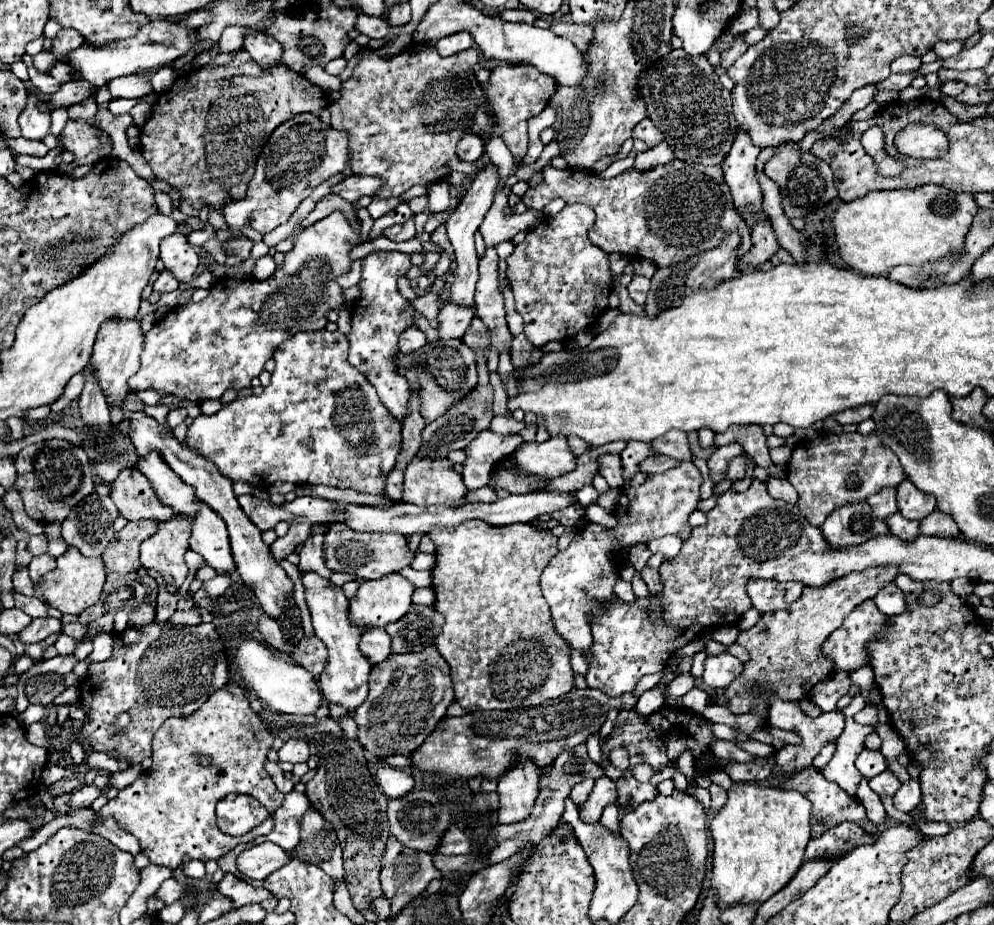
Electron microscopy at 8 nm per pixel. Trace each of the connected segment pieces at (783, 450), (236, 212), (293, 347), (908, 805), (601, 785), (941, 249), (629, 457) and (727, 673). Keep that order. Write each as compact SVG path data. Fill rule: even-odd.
M787 445L771 449L771 459L773 459L773 463L775 463L775 465L787 465L789 459L791 459L791 451L793 451L793 449L787 447Z
M299 113L297 117L281 123L265 147L261 149L255 165L255 175L247 185L245 197L239 201L229 201L223 207L223 215L229 229L229 239L237 239L243 233L247 219L251 227L259 233L269 233L283 225L297 205L325 179L343 173L349 161L349 133L325 127L317 115Z
M319 329L319 331L299 331L295 333L291 339L283 341L279 345L279 349L275 349L273 359L275 359L275 371L271 373L271 383L263 389L261 395L255 397L237 397L235 401L223 405L223 409L215 415L199 415L187 431L185 437L185 445L189 445L189 449L197 451L199 455L203 455L207 461L211 461L221 475L229 477L231 481L247 481L259 487L259 481L265 483L275 483L275 481L289 481L289 483L309 483L309 485L327 485L327 487L339 487L339 489L355 489L361 493L371 493L371 495L381 495L383 487L385 487L385 475L395 467L397 455L401 453L401 421L395 419L389 409L381 403L381 399L375 393L375 387L363 377L363 373L359 369L355 369L349 361L347 361L347 349L349 349L349 341L341 331L327 331L327 329Z
M909 779L901 785L901 789L893 795L893 805L899 811L913 811L921 801L921 789L919 789L919 781L917 779Z
M599 777L595 781L595 787L593 787L593 793L591 797L587 799L587 805L583 805L579 809L581 813L581 819L587 821L587 823L597 823L603 809L609 805L609 803L615 803L617 801L617 783L609 777Z
M921 185L921 187L915 187L915 189L893 189L893 191L871 191L867 193L867 197L857 197L853 201L847 201L843 203L835 213L833 213L833 231L835 231L835 245L837 245L837 251L839 251L839 257L857 273L861 275L887 275L891 271L891 267L895 265L921 265L925 261L937 261L937 259L943 259L951 253L959 253L963 249L963 237L967 235L967 229L971 227L971 217L977 213L977 207L975 207L975 201L973 201L973 195L971 193L955 193L955 191L949 191L945 187L939 187L939 185Z
M629 441L627 447L621 453L621 461L623 461L623 477L625 481L631 481L631 477L637 473L637 465L639 461L643 461L645 457L657 455L649 443L643 441Z
M723 651L719 655L707 657L703 681L713 689L725 689L733 681L733 677L737 677L741 671L743 671L743 663L737 657Z

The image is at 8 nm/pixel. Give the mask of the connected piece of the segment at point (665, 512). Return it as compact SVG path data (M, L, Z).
M679 463L665 473L649 475L639 487L623 489L613 509L617 513L617 527L605 529L597 523L585 523L577 529L571 545L565 551L559 551L543 569L541 589L551 605L555 629L585 659L591 659L591 619L603 615L607 603L619 601L613 591L623 567L619 555L631 545L649 543L663 535L675 535L685 541L691 533L687 519L697 509L701 483L701 473L693 463Z

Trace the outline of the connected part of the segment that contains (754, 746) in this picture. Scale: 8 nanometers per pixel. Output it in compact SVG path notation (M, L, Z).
M745 741L745 743L739 743L741 749L753 753L753 755L759 755L759 757L765 757L765 755L773 755L775 753L775 747L771 745L765 745L765 743L759 743L759 741Z

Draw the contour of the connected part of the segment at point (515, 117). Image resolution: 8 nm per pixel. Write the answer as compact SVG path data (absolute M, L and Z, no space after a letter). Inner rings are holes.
M498 61L495 69L491 69L491 77L483 85L483 89L487 93L487 103L489 103L487 109L497 125L489 135L499 133L505 145L511 149L515 161L521 161L523 153L527 151L527 119L541 113L547 107L551 95L557 89L555 79L539 73L531 65L511 65L507 61Z

